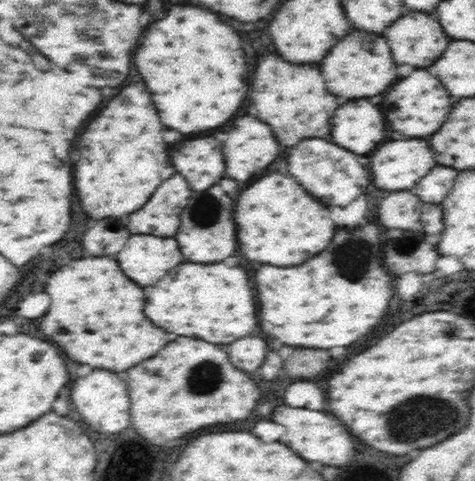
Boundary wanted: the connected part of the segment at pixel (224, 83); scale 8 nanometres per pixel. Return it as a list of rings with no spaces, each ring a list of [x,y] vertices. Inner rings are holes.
[[[174,6],[168,10],[164,20],[150,24],[134,52],[134,64],[144,78],[144,84],[158,108],[160,120],[166,128],[178,130],[182,134],[206,132],[224,126],[244,104],[248,94],[248,66],[242,56],[240,36],[222,22],[216,14],[196,8],[196,6]]]

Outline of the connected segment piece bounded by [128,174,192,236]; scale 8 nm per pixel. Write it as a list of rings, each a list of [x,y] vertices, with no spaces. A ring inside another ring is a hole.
[[[174,174],[156,188],[146,206],[128,216],[128,230],[132,234],[154,234],[156,228],[156,236],[174,236],[180,226],[180,212],[190,196],[188,182],[180,174]]]

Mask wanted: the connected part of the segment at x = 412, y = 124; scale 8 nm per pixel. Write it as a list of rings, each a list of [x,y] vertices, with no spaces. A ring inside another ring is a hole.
[[[414,70],[408,78],[396,82],[384,102],[382,102],[382,108],[384,108],[384,114],[390,122],[390,126],[396,130],[396,132],[402,132],[404,136],[410,136],[410,138],[424,138],[424,136],[430,136],[434,134],[448,118],[450,110],[452,110],[452,96],[446,92],[444,84],[434,76],[430,74],[428,70]]]

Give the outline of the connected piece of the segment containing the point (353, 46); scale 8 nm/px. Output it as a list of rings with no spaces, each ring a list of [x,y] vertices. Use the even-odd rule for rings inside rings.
[[[352,32],[342,38],[332,52],[322,60],[322,76],[326,78],[328,92],[336,96],[352,98],[368,98],[386,92],[394,80],[398,78],[398,68],[392,58],[390,46],[384,36],[368,34],[368,32]]]

